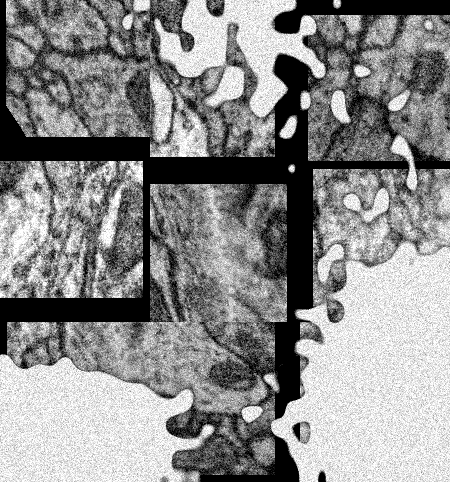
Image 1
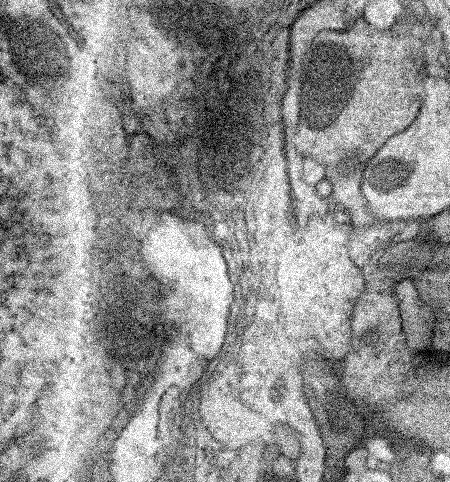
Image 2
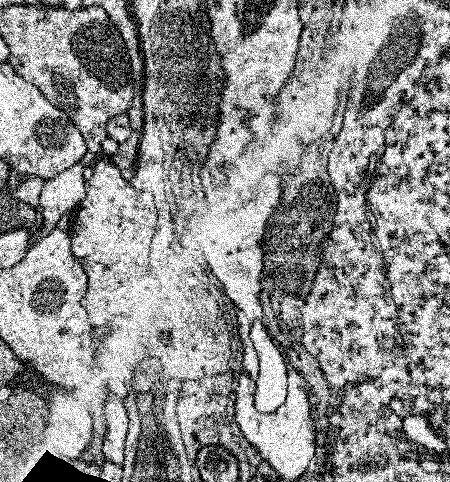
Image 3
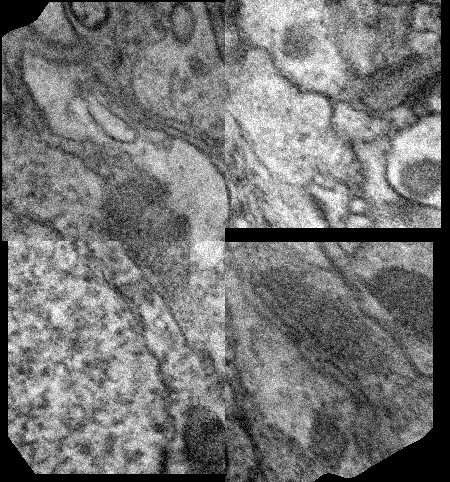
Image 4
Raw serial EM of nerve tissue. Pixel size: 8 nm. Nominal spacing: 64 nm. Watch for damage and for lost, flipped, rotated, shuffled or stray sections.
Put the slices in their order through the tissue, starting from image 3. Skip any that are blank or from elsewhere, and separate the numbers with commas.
3, 1, 4, 2

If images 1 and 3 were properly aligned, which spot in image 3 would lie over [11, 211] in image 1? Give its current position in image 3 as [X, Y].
[264, 41]

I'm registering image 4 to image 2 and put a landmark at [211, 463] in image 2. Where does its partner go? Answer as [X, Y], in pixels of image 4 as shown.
[115, 53]

